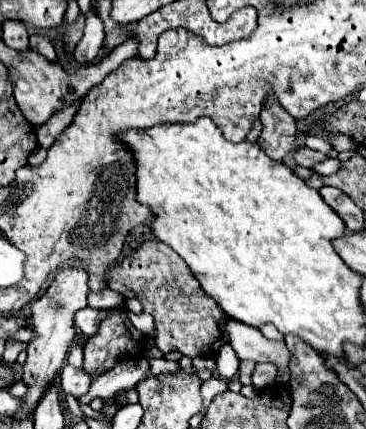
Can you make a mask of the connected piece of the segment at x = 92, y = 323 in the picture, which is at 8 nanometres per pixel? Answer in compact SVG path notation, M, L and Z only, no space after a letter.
M84 307L84 309L80 309L80 311L74 315L74 323L76 323L76 327L82 331L82 335L92 337L92 335L98 331L100 321L104 319L104 313L108 313L108 311L96 311L96 309Z

